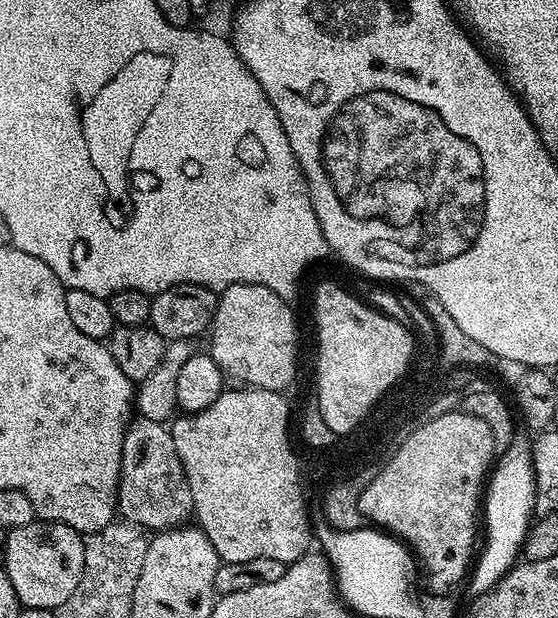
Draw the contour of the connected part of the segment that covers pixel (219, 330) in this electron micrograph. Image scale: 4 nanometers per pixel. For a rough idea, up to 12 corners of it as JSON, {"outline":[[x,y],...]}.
{"outline":[[269,287],[217,300],[208,354],[242,388],[284,392],[297,319]]}

